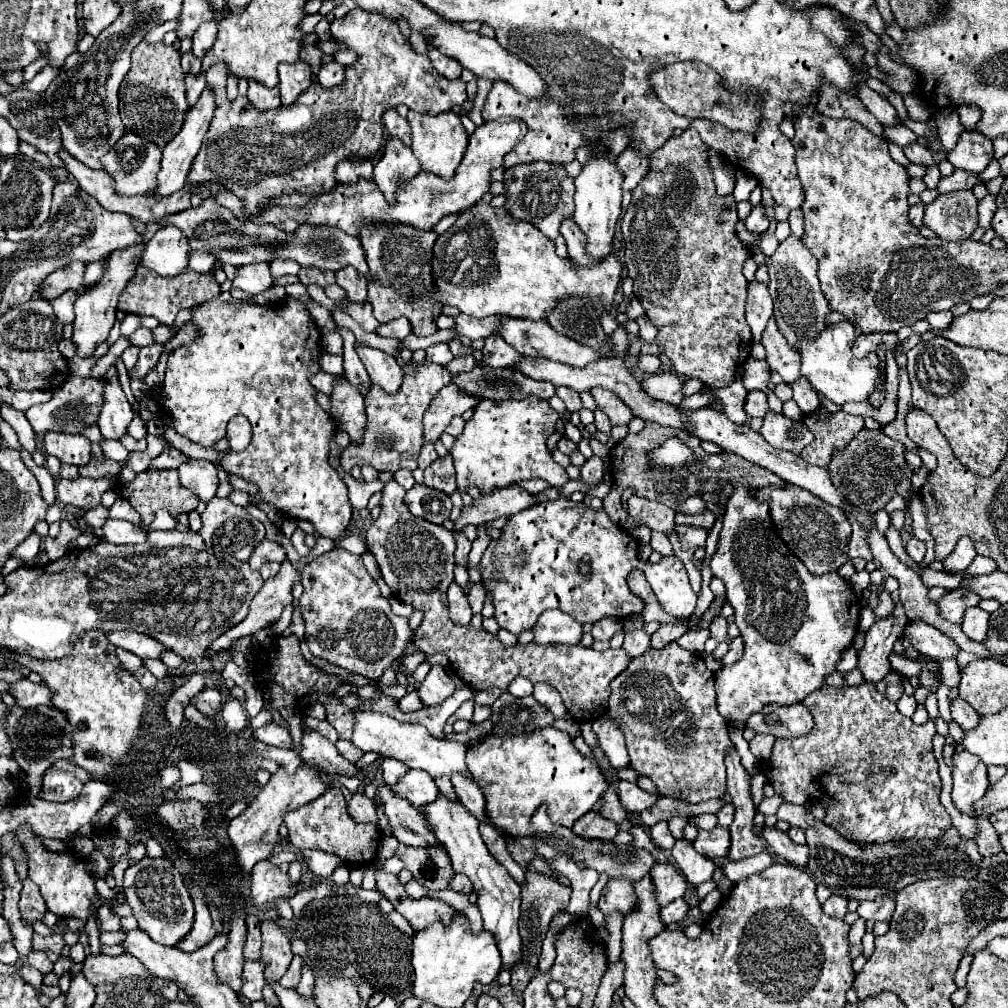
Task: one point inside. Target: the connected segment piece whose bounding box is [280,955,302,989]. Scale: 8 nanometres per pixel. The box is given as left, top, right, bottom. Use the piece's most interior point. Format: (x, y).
(292, 978)

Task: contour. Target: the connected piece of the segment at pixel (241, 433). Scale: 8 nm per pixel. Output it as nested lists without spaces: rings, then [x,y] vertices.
[[[236,415],[230,419],[228,429],[226,429],[226,439],[228,439],[228,450],[239,452],[250,445],[252,437],[252,425],[244,415]]]

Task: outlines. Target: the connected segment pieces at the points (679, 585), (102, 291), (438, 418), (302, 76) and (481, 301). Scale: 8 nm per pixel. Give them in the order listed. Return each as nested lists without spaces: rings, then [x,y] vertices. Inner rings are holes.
[[[556,499],[556,501],[546,501],[534,507],[528,507],[508,519],[508,523],[502,527],[502,533],[498,539],[492,539],[488,549],[482,555],[480,561],[480,573],[482,573],[482,587],[486,593],[492,595],[492,605],[494,605],[494,619],[502,629],[508,629],[514,635],[520,635],[522,631],[532,631],[538,617],[546,609],[560,609],[572,617],[578,619],[578,623],[596,623],[606,617],[630,617],[630,615],[640,615],[644,609],[644,601],[638,599],[636,595],[630,593],[626,575],[632,569],[644,571],[648,583],[652,585],[652,591],[660,605],[680,617],[690,617],[692,611],[696,609],[696,593],[690,587],[686,569],[682,561],[674,555],[664,557],[660,563],[648,563],[640,561],[638,557],[638,547],[636,541],[630,533],[626,533],[622,527],[614,525],[610,517],[604,511],[594,511],[588,509],[584,503],[574,503],[570,499]],[[588,555],[592,561],[592,575],[584,577],[578,573],[578,561]]]
[[[144,243],[120,249],[120,251],[112,251],[106,259],[104,259],[104,275],[94,283],[94,287],[90,287],[88,291],[82,291],[74,303],[76,309],[76,319],[74,319],[74,343],[78,345],[78,355],[86,357],[90,355],[100,343],[106,341],[114,321],[116,321],[116,311],[118,311],[118,299],[120,293],[124,291],[124,287],[128,285],[128,281],[136,275],[138,263],[140,263],[140,255],[144,251]]]
[[[452,383],[448,387],[442,387],[432,399],[428,411],[424,413],[426,443],[436,443],[438,437],[444,433],[444,429],[450,425],[452,417],[462,415],[476,403],[478,399],[470,399],[470,395],[464,395],[458,387],[452,387]]]
[[[296,61],[292,65],[280,63],[278,67],[280,75],[280,95],[282,95],[282,105],[292,105],[300,93],[304,93],[312,85],[312,71],[310,65],[304,61]]]
[[[476,203],[468,211],[460,213],[456,225],[452,225],[446,233],[438,235],[434,243],[432,257],[432,279],[438,291],[440,303],[454,305],[462,313],[470,317],[488,317],[488,315],[512,315],[518,319],[546,319],[550,307],[554,307],[560,299],[570,295],[580,295],[592,299],[598,313],[604,307],[610,307],[622,277],[622,263],[613,254],[593,267],[574,269],[568,259],[560,259],[554,251],[554,243],[536,231],[530,223],[512,219],[504,207],[492,207],[488,203]]]

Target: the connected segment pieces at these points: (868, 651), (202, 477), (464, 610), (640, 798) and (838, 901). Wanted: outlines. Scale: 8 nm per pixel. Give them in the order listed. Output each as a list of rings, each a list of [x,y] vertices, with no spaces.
[[[898,591],[892,593],[892,599],[896,603],[896,611],[892,613],[892,617],[876,621],[868,629],[866,643],[858,651],[858,665],[856,667],[860,669],[864,681],[870,681],[870,683],[882,681],[892,671],[888,655],[890,655],[892,647],[894,647],[894,641],[900,639],[902,629],[904,629],[904,625],[908,621],[904,611],[900,611]]]
[[[190,459],[188,463],[180,465],[180,483],[190,489],[200,501],[208,503],[216,497],[218,489],[218,471],[210,461],[196,461]]]
[[[452,583],[448,589],[448,609],[450,609],[450,619],[456,625],[470,625],[472,611],[470,611],[468,599],[462,593],[462,587],[458,583]]]
[[[630,781],[618,783],[618,797],[628,813],[642,813],[652,805],[656,805],[658,801],[656,793],[646,793],[636,783],[630,783]]]
[[[830,895],[828,901],[822,905],[824,913],[828,917],[836,917],[836,919],[844,919],[846,915],[846,905],[848,905],[848,899],[844,899],[842,895]]]

